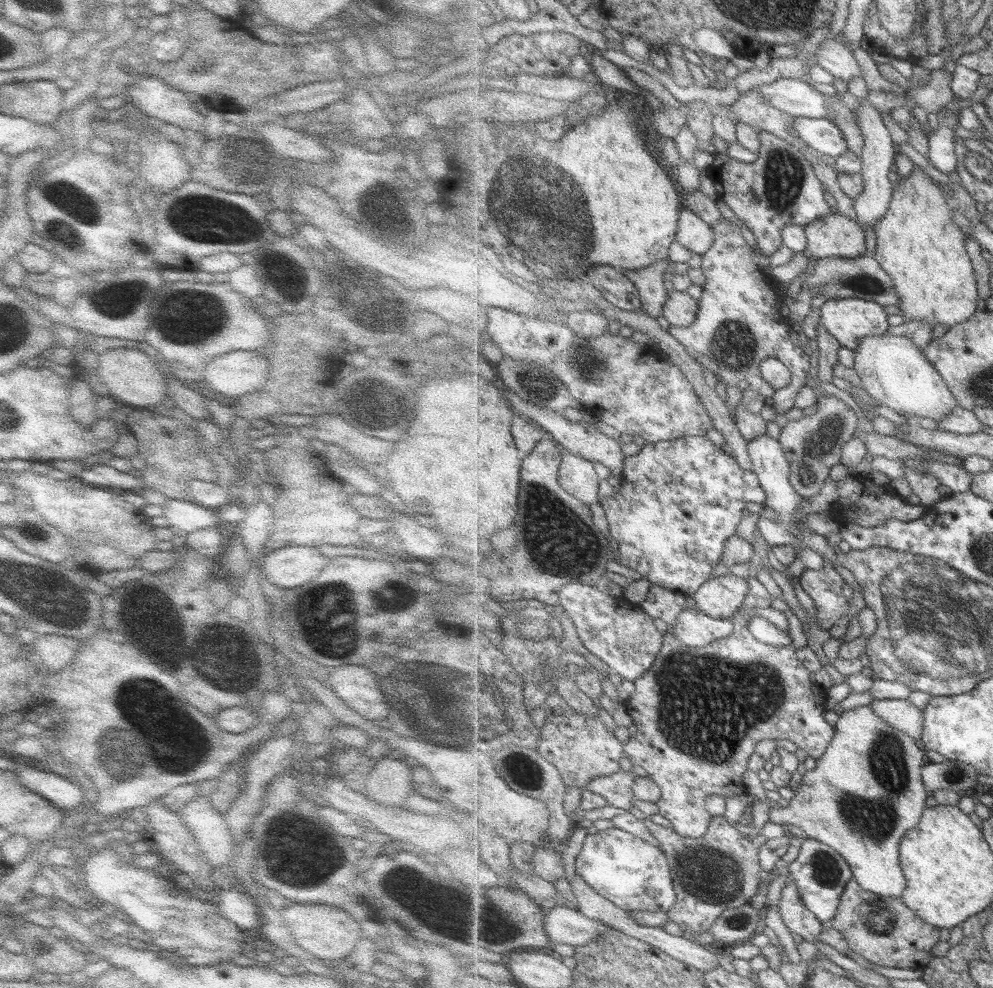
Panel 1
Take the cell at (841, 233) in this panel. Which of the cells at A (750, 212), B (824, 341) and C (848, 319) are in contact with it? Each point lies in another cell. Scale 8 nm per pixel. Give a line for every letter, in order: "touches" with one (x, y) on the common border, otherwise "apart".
A: touches (817, 219)
B: apart
C: apart

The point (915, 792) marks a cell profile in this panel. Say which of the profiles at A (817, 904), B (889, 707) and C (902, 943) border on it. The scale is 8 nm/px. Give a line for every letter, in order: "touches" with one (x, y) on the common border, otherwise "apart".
A: touches (840, 855)
B: touches (892, 725)
C: touches (873, 892)

